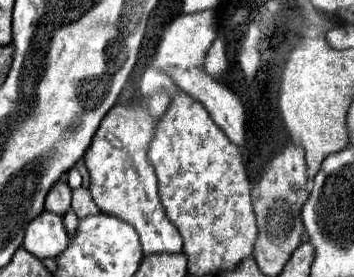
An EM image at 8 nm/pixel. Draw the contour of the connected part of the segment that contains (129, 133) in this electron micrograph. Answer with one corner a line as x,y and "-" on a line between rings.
134,99
132,103
114,105
102,119
90,149
86,151
86,167
90,171
90,195
102,213
114,215
130,223
142,241
144,255
156,253
180,253
182,237
174,223
166,219
164,207
158,197
158,181
150,161
146,159
146,147
150,135
154,135
154,123
148,115
148,99

